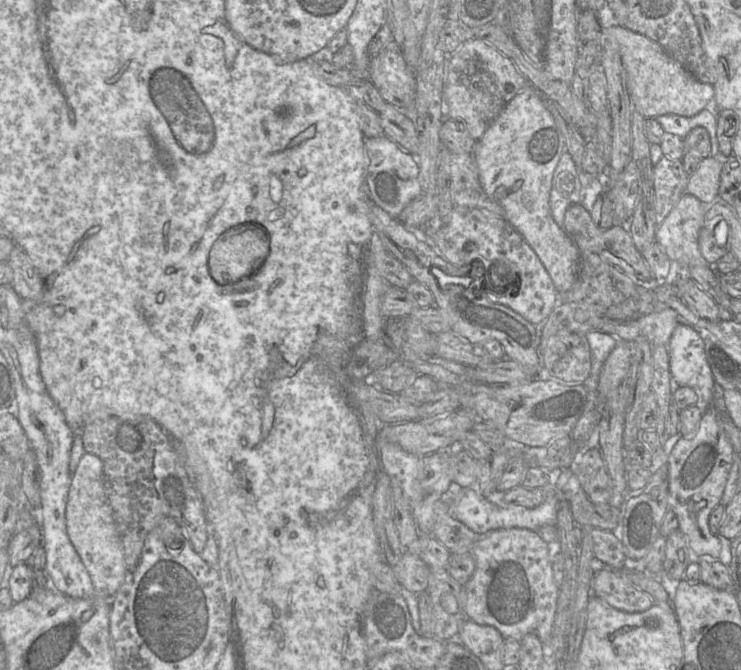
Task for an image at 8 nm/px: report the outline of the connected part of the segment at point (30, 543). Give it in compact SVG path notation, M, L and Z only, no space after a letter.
M35 523L23 531L15 531L7 545L10 568L26 563L42 544L42 530Z

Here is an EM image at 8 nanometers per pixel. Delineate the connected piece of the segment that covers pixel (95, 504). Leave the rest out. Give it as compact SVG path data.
M85 452L72 477L66 504L68 538L85 566L96 595L112 599L123 584L127 569L121 538L104 487L103 463Z

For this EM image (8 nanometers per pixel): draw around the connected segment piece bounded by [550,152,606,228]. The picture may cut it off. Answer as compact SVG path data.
M564 152L553 173L550 191L551 215L560 228L564 228L566 210L579 203L591 213L594 203L599 196L606 192L605 178L591 175L586 188L581 188L578 172L572 156Z

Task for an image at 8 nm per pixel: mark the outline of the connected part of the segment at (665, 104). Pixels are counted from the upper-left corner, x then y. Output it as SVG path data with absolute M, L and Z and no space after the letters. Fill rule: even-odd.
M613 25L612 34L620 47L621 61L634 110L645 118L665 114L692 117L714 100L714 87L699 81L655 41L623 25Z

